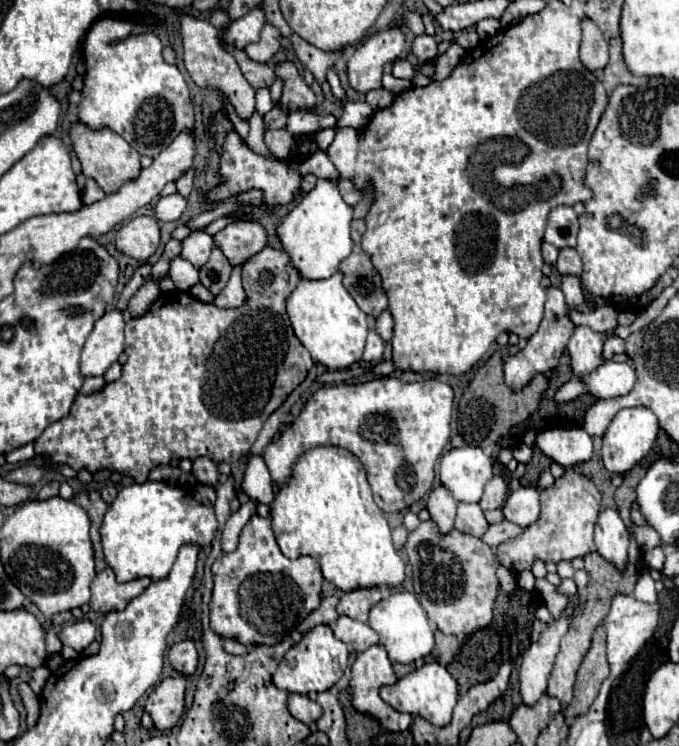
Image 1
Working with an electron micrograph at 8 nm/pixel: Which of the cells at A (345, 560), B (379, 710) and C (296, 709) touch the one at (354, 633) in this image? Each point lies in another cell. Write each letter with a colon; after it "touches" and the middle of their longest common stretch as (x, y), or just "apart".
A: apart
B: touches (368, 647)
C: apart

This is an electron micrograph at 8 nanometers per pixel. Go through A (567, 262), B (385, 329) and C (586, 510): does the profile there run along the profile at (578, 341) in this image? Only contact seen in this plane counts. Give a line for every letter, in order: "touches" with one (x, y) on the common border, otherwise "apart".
A: apart
B: apart
C: apart

